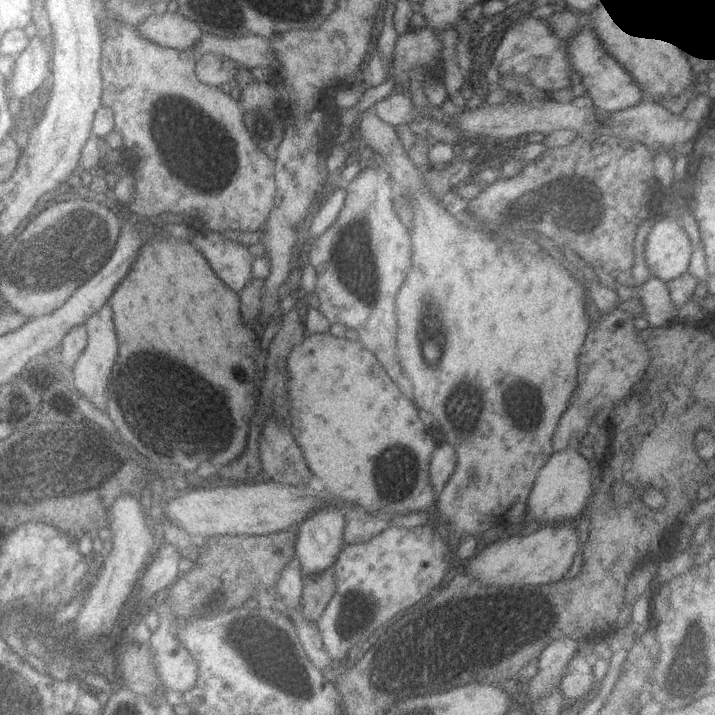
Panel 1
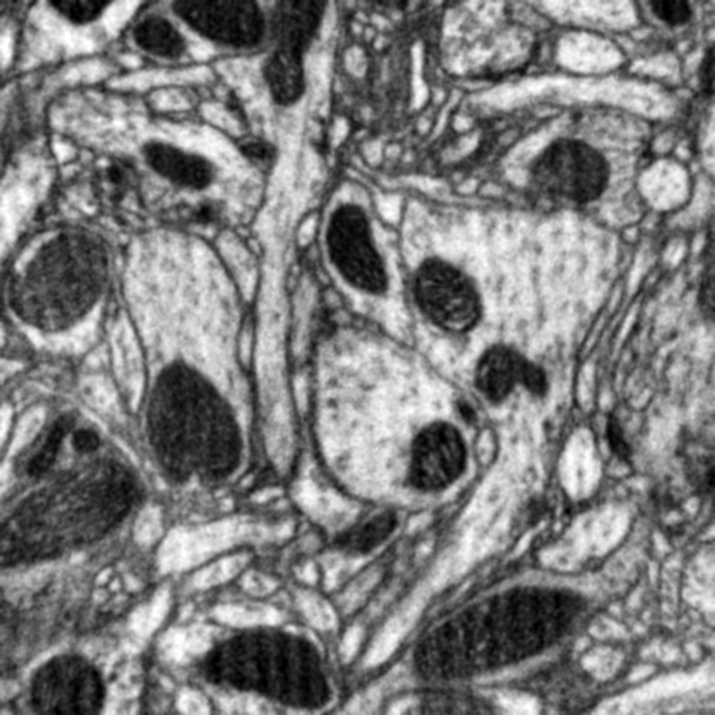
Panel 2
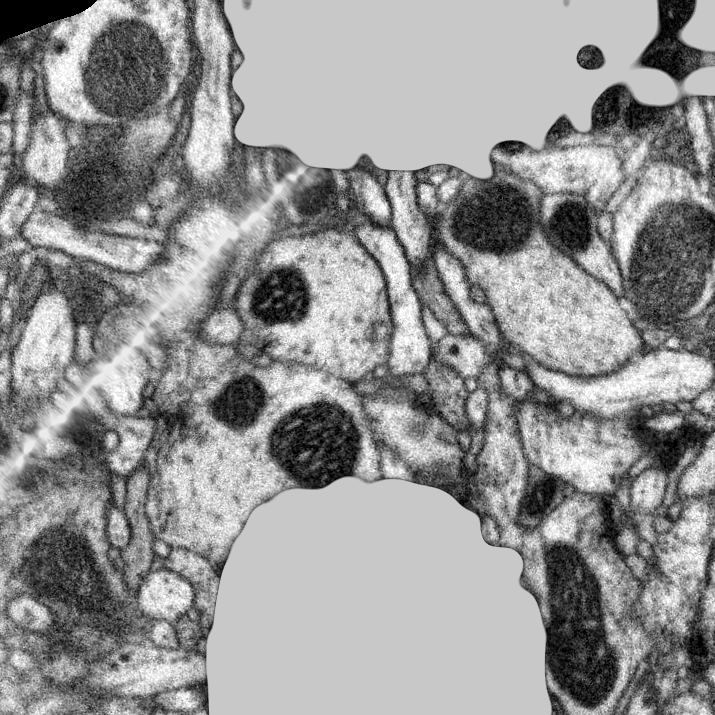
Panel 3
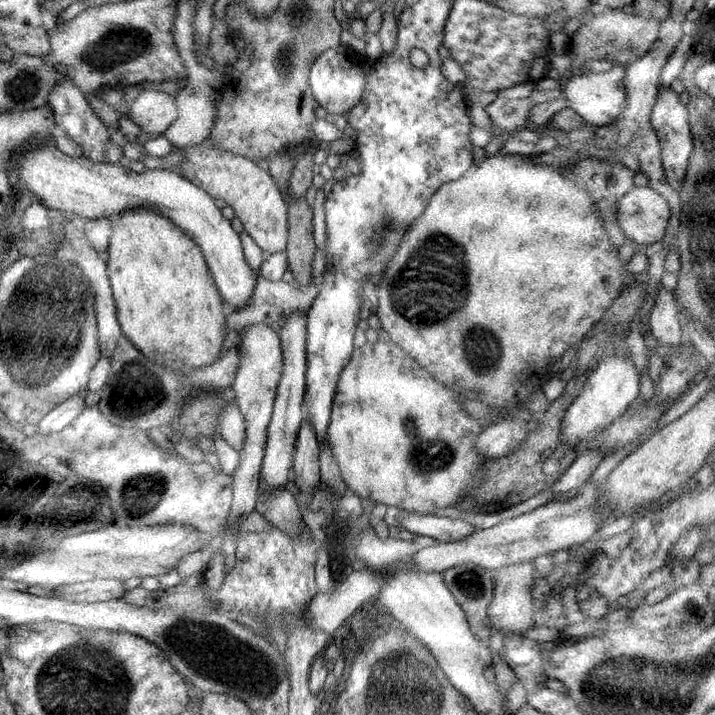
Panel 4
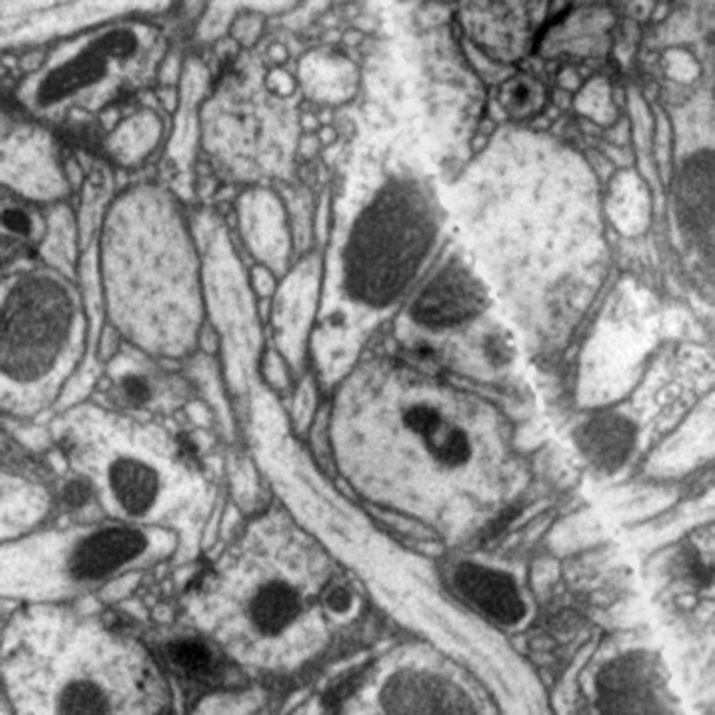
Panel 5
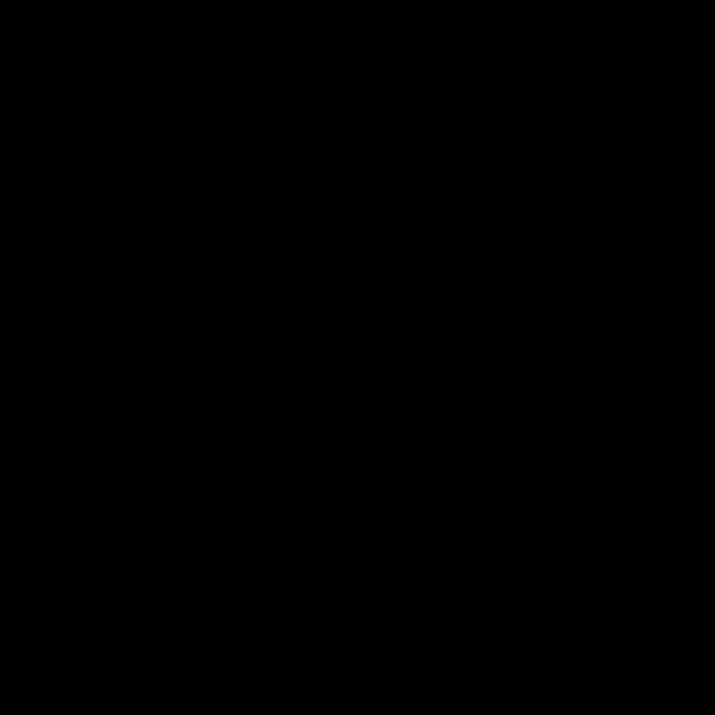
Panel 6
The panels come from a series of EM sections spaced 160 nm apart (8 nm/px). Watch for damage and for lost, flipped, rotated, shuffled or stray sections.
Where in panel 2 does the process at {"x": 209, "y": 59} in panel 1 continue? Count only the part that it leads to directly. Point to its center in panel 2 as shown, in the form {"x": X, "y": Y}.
{"x": 175, "y": 99}

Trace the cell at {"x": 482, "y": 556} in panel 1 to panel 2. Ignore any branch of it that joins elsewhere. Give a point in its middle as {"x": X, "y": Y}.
{"x": 594, "y": 532}

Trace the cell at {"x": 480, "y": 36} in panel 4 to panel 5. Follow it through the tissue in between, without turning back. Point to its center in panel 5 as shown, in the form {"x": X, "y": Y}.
{"x": 505, "y": 25}

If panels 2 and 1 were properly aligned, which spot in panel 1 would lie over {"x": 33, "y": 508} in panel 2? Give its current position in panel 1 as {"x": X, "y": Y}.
{"x": 2, "y": 460}

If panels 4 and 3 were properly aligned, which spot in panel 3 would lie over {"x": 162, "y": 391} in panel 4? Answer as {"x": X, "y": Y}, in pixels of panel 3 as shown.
{"x": 538, "y": 236}

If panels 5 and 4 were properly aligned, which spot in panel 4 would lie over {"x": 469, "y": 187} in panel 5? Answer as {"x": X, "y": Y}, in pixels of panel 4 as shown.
{"x": 459, "y": 191}

